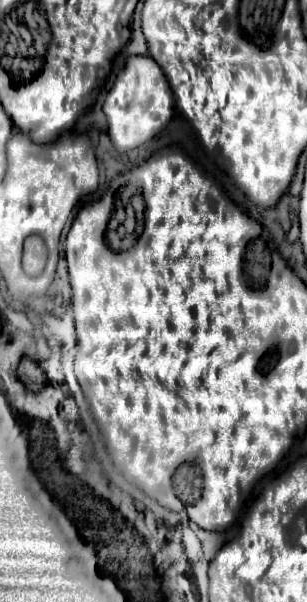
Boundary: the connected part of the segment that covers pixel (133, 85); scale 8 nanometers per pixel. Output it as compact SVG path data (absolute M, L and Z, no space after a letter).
M147 54L129 56L123 70L117 74L113 88L107 92L103 112L109 124L109 138L119 152L129 152L151 140L173 114L173 92L159 64Z

